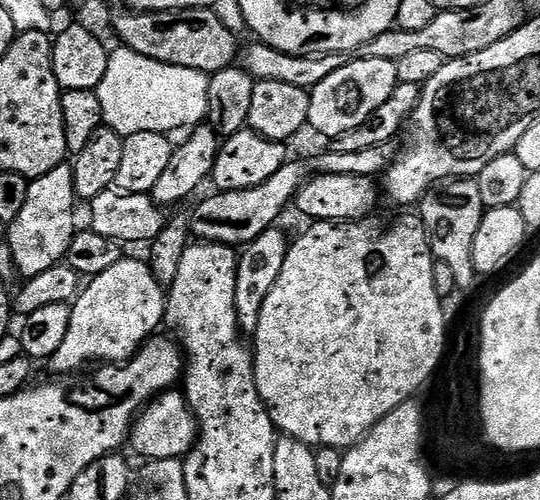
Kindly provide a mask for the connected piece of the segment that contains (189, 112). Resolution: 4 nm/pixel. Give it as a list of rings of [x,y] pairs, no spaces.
[[[122,46],[116,49],[110,53],[105,78],[97,89],[106,127],[126,138],[146,132],[172,134],[183,127],[191,130],[206,121],[208,73],[157,62]]]

